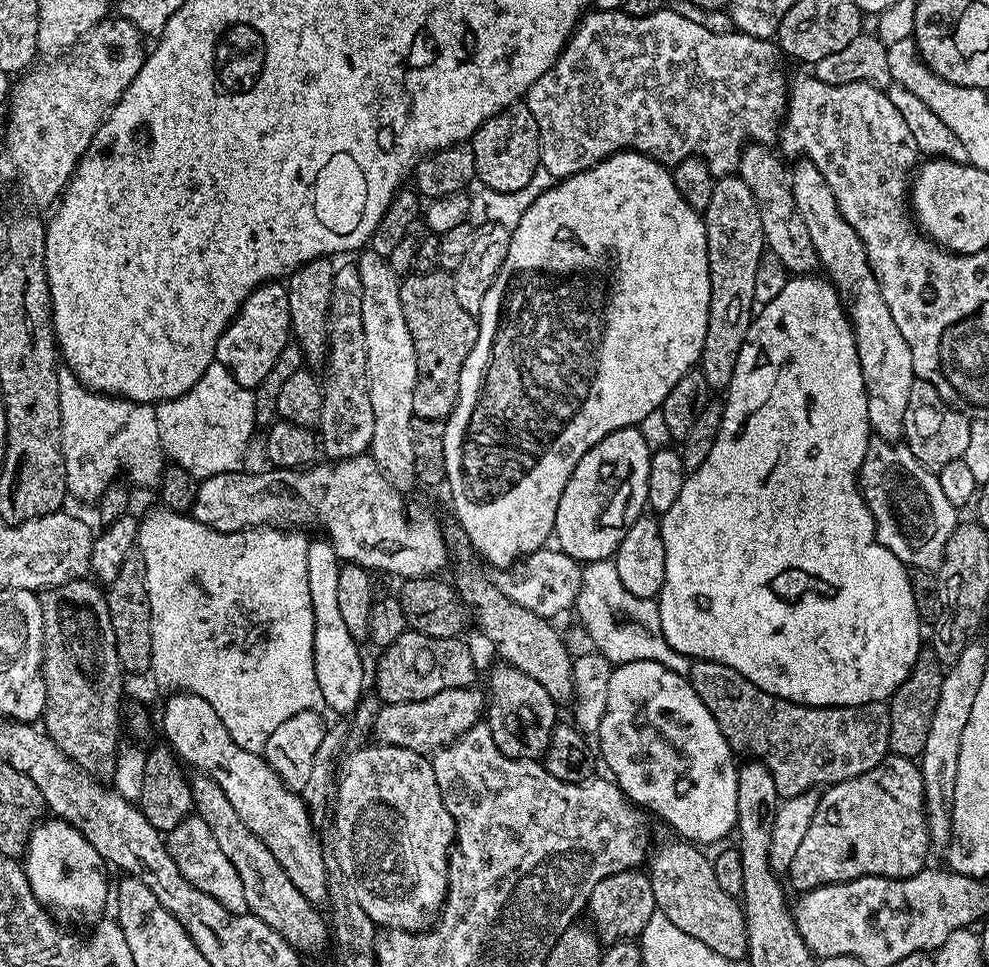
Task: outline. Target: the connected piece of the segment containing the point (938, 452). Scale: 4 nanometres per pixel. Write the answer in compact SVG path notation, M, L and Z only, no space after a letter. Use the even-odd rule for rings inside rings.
M913 380L910 386L910 402L906 402L906 418L904 419L903 443L928 468L939 470L946 462L954 462L966 454L970 443L971 423L969 418L959 412L959 407L943 400L925 380Z

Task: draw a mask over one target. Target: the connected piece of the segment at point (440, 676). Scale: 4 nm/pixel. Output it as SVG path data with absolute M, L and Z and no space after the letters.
M411 630L404 632L398 642L379 653L380 661L376 664L376 689L377 699L384 704L401 704L402 702L424 701L434 694L441 693L444 689L471 688L476 681L476 660L472 652L463 644L463 639L430 638L426 634L418 634Z

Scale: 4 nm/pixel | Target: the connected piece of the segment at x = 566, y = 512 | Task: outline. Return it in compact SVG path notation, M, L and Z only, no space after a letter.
M639 427L620 428L602 438L574 466L574 474L558 498L554 540L559 551L581 562L615 557L626 530L642 515L648 503L648 475L652 452Z

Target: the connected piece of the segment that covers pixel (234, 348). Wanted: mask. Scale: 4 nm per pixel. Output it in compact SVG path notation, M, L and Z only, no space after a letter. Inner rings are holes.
M283 283L261 284L251 296L240 304L240 312L228 323L225 332L219 333L220 341L214 344L216 360L225 364L230 374L243 388L259 389L259 384L271 374L288 348L292 336L290 298Z

